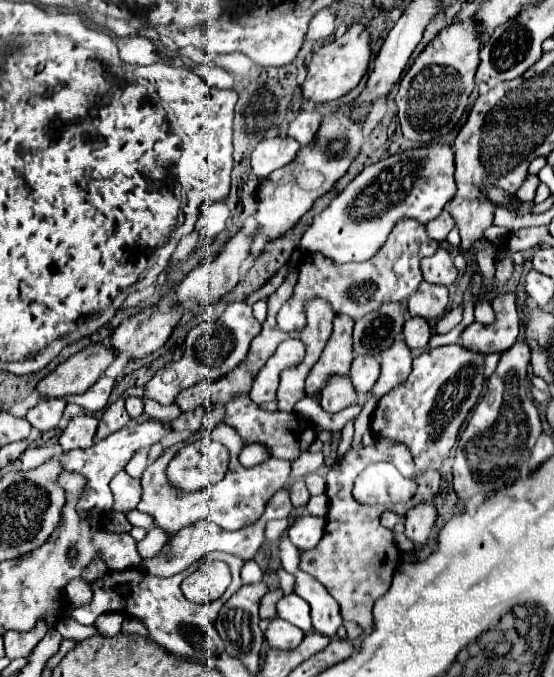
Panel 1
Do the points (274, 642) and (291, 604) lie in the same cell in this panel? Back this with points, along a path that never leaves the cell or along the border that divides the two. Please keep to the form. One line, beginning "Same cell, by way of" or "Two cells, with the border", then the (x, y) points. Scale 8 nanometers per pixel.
Two cells, with the border (277, 617), (282, 618), (283, 620), (290, 622), (291, 624), (294, 624), (295, 626), (297, 626), (297, 628), (300, 628), (305, 633)

